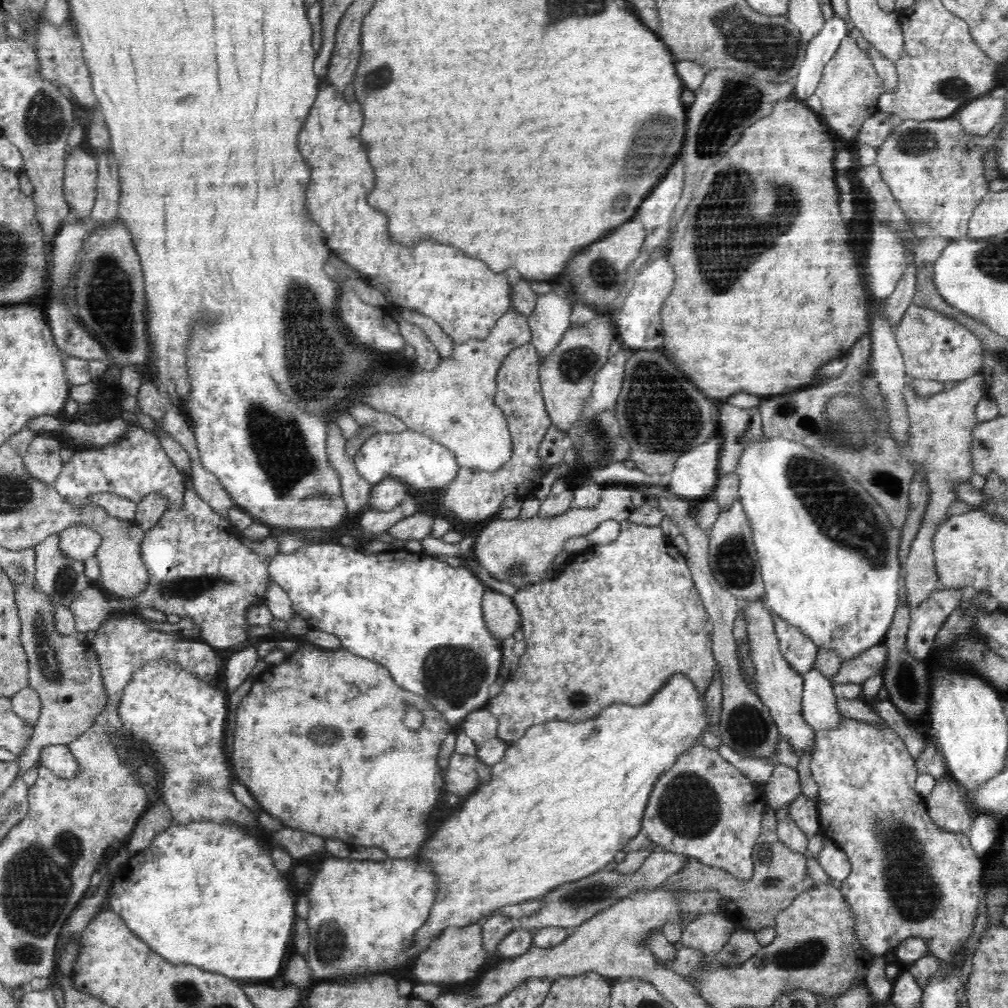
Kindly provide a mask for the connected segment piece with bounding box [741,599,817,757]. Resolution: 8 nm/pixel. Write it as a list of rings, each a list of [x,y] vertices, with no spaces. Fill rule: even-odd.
[[[758,599],[757,601],[746,601],[741,605],[742,607],[745,607],[743,610],[744,619],[746,619],[746,637],[750,637],[750,649],[752,649],[752,661],[754,661],[754,665],[756,665],[756,683],[754,685],[754,691],[755,693],[760,697],[760,700],[769,708],[770,714],[772,715],[772,718],[774,719],[774,722],[776,723],[777,729],[780,731],[781,736],[784,736],[790,744],[793,746],[793,750],[795,750],[797,756],[800,757],[802,750],[806,749],[808,752],[811,750],[811,756],[812,752],[816,750],[816,730],[814,730],[814,727],[810,726],[809,723],[805,720],[805,717],[803,715],[803,710],[801,709],[801,702],[803,697],[803,675],[799,674],[797,671],[795,671],[791,664],[782,656],[782,649],[778,646],[778,640],[776,640],[774,636],[775,631],[775,623],[772,621],[772,612],[770,609],[764,608],[764,605],[762,605],[763,599]]]

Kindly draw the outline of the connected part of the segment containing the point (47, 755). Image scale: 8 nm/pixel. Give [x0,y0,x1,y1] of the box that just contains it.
[40,745,82,780]

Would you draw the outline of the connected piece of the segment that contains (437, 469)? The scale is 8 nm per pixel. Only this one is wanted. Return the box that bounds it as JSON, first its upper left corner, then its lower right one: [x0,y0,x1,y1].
[353,429,460,492]

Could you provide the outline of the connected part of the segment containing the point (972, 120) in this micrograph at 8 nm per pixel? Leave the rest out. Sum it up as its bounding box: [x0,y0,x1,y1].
[954,95,1006,135]

